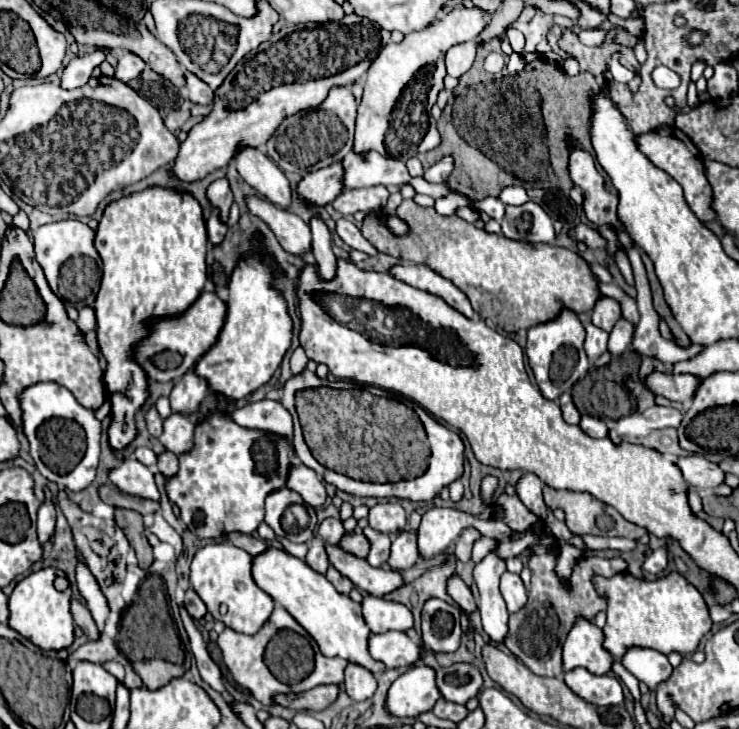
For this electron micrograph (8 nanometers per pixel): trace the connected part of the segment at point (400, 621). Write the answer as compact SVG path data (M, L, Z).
M365 595L361 607L363 607L363 619L371 629L371 633L385 633L391 629L407 631L413 627L413 615L401 603Z

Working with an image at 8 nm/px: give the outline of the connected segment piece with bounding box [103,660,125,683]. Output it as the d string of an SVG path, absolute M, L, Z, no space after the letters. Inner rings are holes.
M115 660L107 661L107 663L103 663L103 667L107 669L107 671L111 671L111 674L119 683L123 683L125 677L124 665Z

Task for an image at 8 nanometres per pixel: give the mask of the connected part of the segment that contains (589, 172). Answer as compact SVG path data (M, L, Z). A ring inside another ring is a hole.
M573 149L569 157L569 173L577 187L583 191L583 209L587 219L599 229L599 233L609 241L609 253L617 251L617 235L609 229L611 225L621 227L615 211L617 211L617 195L609 193L603 187L603 177L595 169L593 157L583 149Z

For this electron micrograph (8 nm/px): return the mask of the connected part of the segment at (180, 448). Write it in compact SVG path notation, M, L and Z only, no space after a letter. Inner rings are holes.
M171 413L163 421L163 433L159 441L165 445L165 449L173 451L175 455L181 455L183 451L191 449L191 435L195 425L181 413Z

